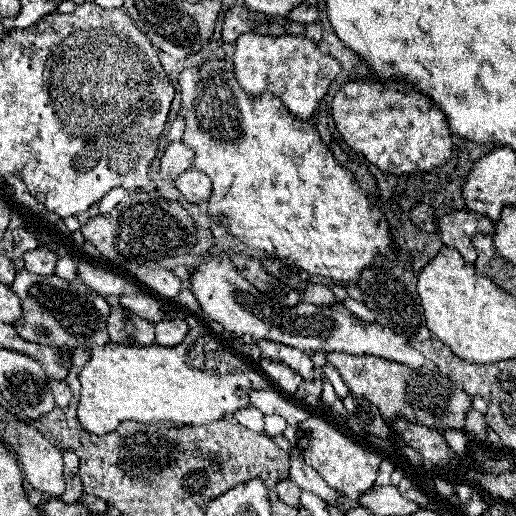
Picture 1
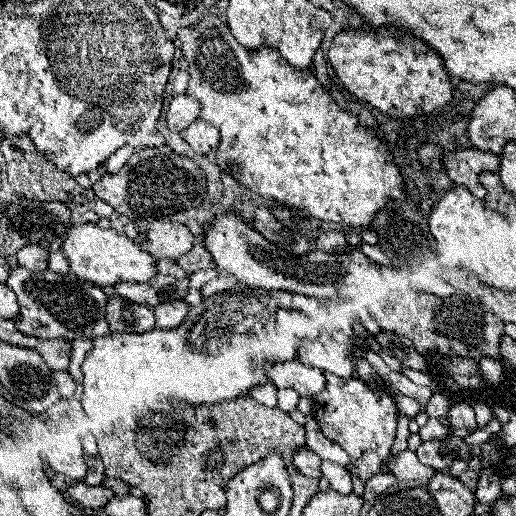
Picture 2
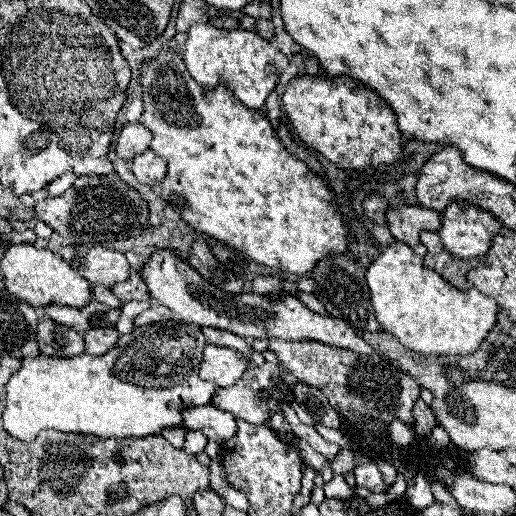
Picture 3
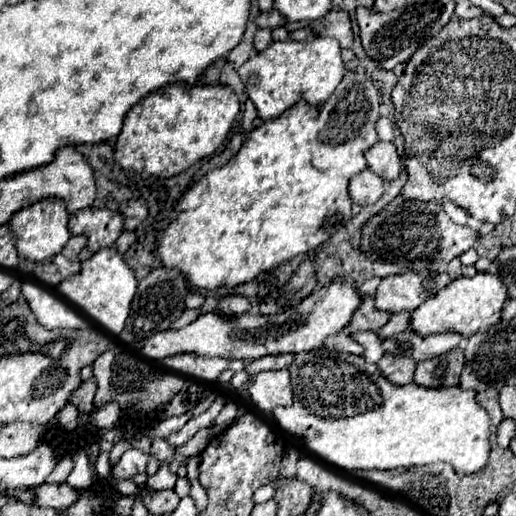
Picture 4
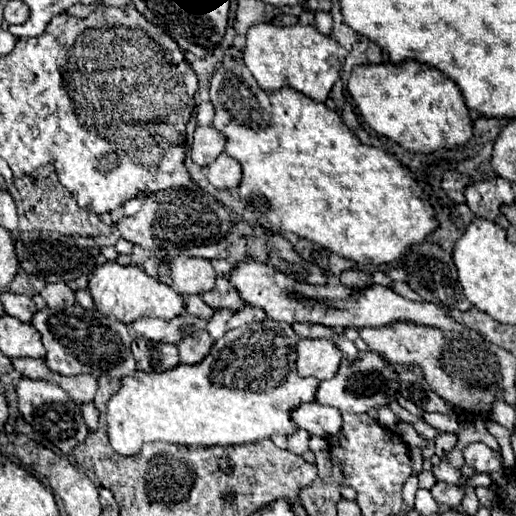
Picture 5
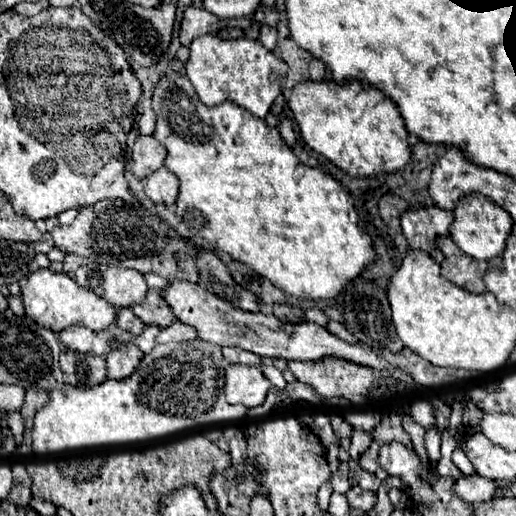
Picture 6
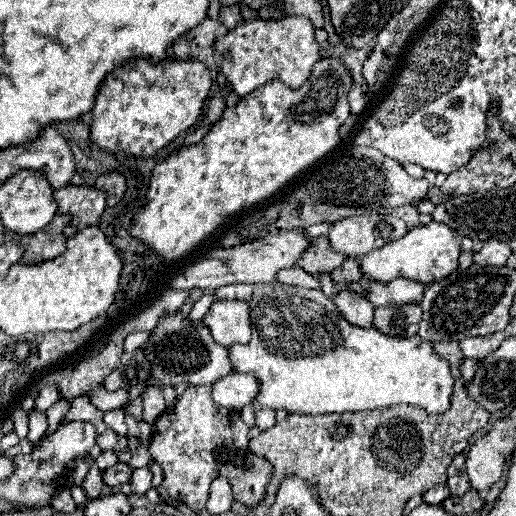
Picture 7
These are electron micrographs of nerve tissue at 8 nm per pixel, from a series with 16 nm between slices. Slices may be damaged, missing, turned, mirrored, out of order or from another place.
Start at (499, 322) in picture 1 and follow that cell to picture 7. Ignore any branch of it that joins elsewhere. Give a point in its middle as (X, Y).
(55, 297)

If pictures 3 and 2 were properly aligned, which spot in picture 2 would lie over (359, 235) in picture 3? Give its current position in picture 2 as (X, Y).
(418, 183)

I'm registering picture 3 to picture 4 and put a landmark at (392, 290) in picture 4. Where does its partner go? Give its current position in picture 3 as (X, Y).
(113, 264)

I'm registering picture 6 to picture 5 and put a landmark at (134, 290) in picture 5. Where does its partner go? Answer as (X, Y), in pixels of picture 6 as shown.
(64, 299)

